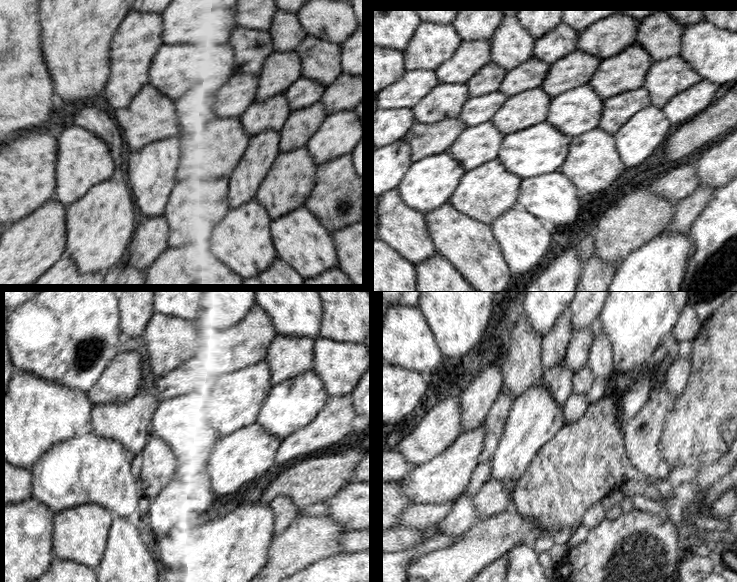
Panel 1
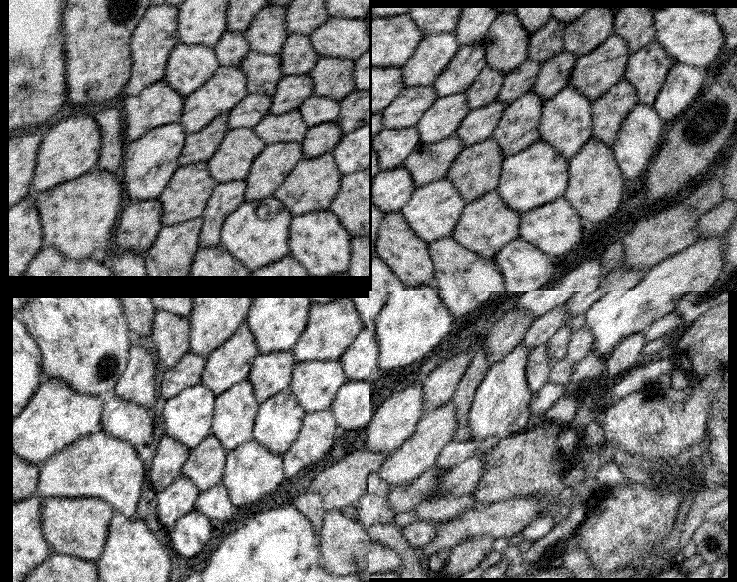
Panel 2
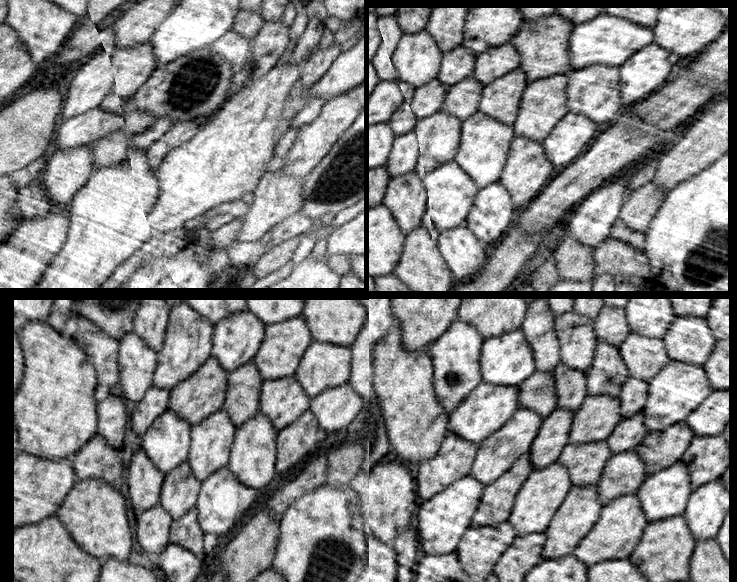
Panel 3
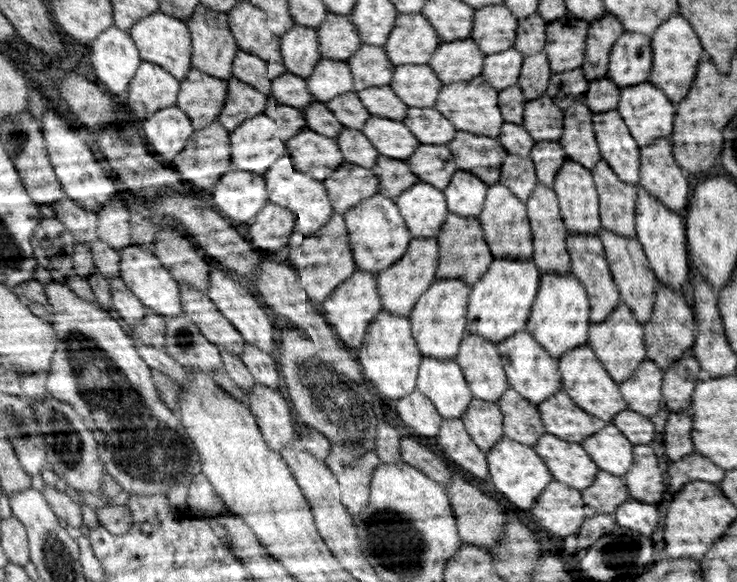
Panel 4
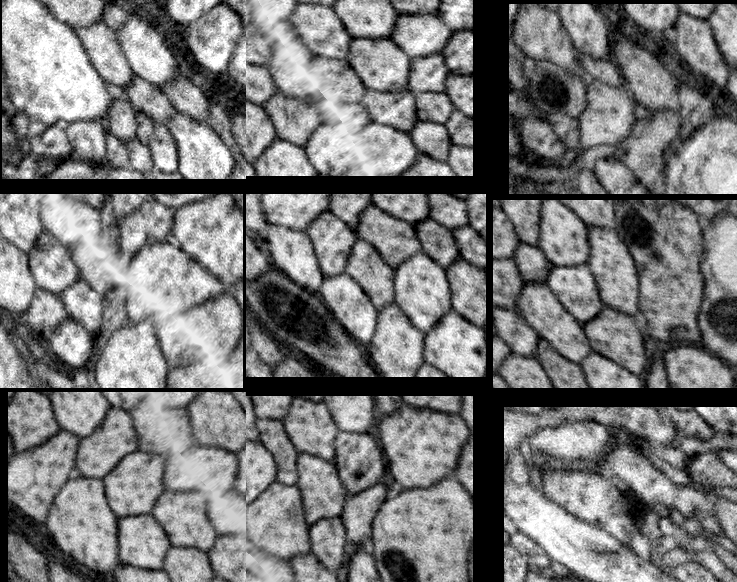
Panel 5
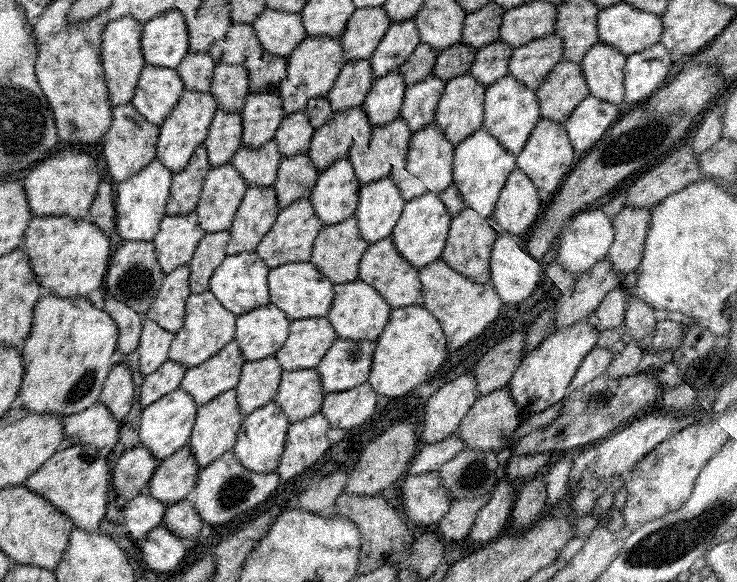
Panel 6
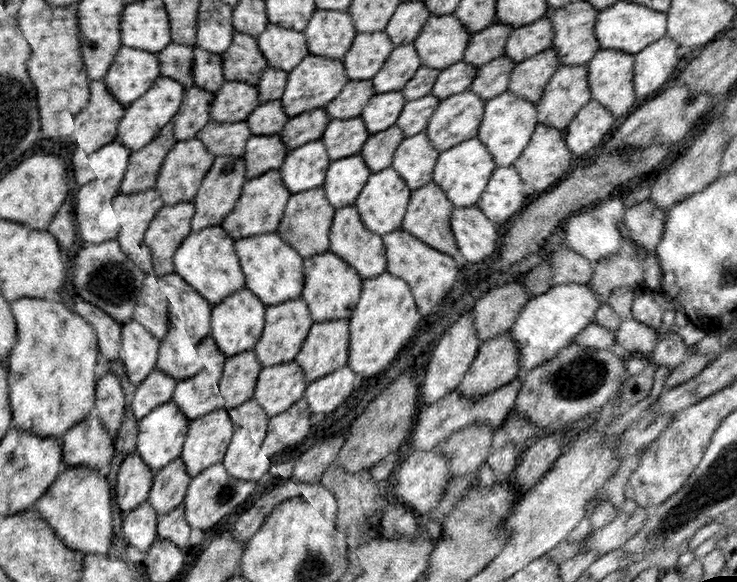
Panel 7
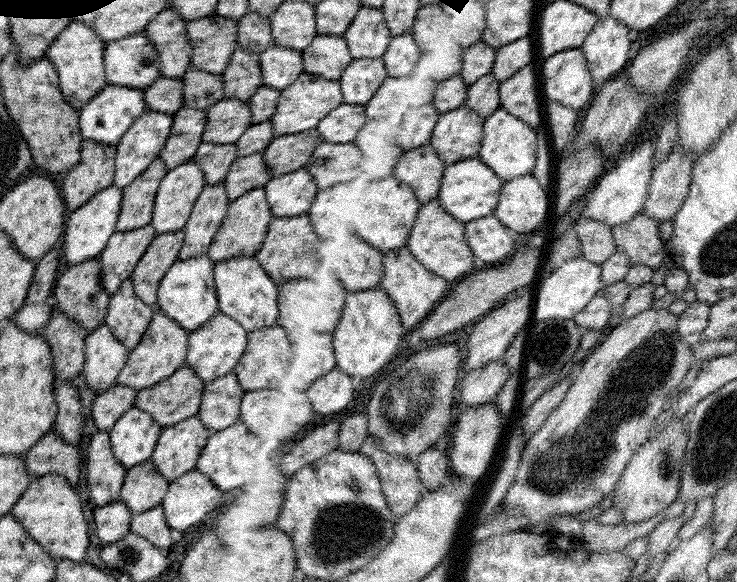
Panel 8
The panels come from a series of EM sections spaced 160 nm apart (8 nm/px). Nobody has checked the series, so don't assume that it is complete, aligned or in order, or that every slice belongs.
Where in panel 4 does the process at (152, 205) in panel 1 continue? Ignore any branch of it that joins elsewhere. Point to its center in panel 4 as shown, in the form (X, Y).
(663, 240)

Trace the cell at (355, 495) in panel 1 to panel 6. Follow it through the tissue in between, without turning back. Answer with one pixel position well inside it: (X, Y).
(426, 501)

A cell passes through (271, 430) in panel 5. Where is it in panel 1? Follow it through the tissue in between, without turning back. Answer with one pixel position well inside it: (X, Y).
(213, 203)

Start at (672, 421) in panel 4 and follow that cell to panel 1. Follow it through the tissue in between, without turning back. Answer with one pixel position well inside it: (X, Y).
(121, 381)

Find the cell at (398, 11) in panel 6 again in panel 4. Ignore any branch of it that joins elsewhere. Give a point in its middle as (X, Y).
(370, 70)

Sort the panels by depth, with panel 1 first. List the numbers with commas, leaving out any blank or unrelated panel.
1, 2, 5, 6, 7, 3, 8, 4

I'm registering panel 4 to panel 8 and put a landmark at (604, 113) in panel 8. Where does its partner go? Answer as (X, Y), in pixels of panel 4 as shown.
(109, 122)

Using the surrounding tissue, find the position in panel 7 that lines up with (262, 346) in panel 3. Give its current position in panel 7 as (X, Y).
(251, 337)

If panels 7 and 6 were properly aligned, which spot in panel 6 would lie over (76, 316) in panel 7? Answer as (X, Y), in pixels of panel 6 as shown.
(93, 318)

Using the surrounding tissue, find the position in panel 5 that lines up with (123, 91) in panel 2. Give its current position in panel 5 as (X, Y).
(633, 316)

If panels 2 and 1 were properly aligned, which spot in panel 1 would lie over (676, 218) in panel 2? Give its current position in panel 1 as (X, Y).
(661, 189)

